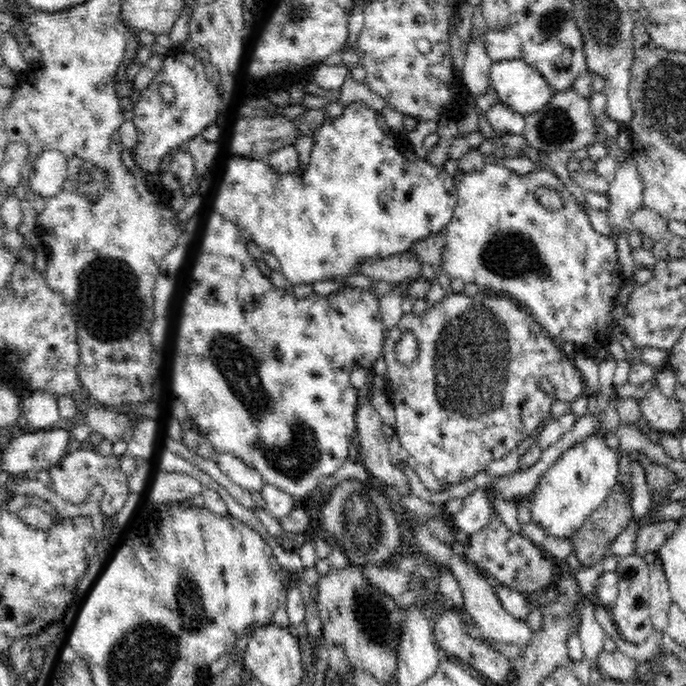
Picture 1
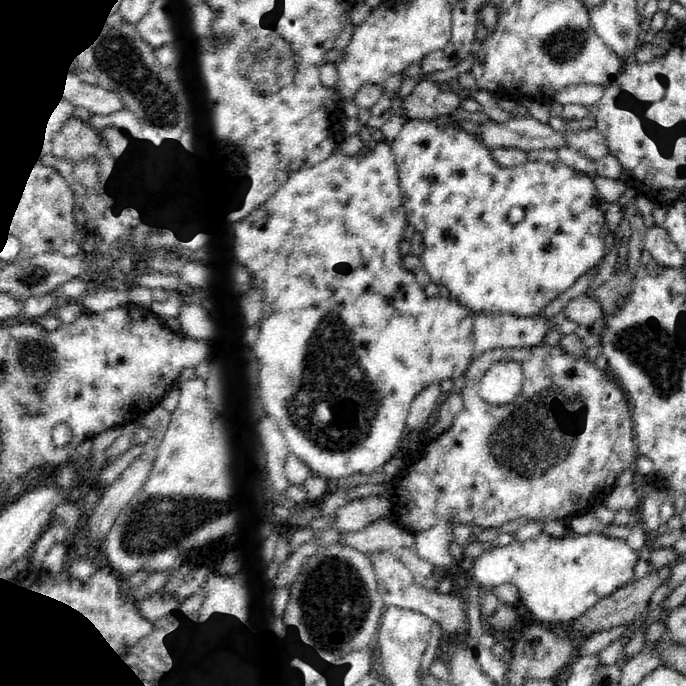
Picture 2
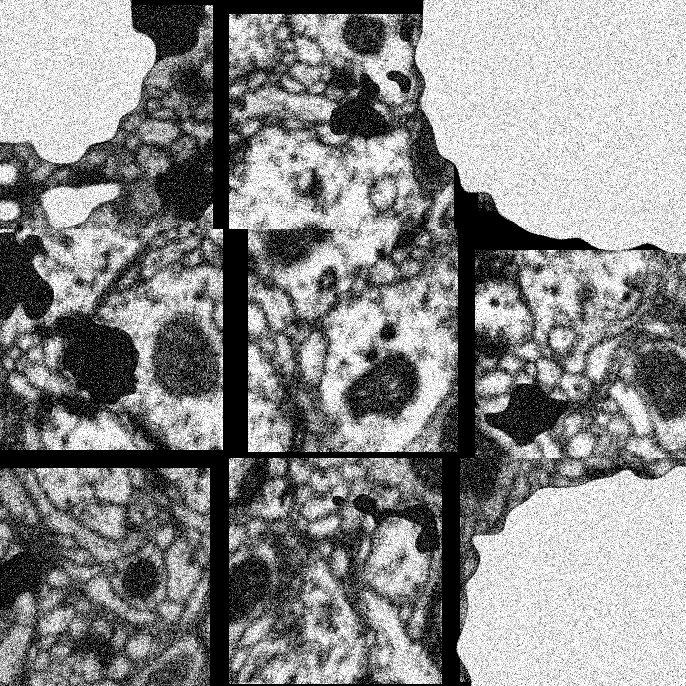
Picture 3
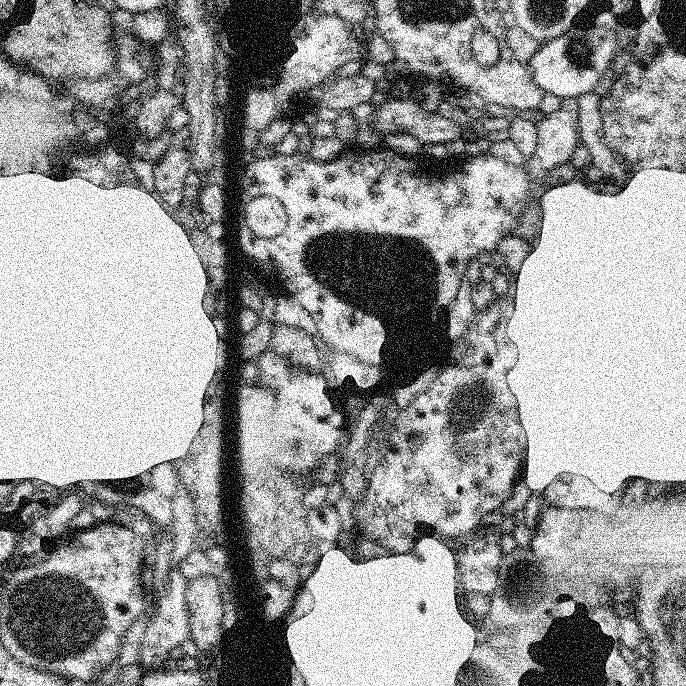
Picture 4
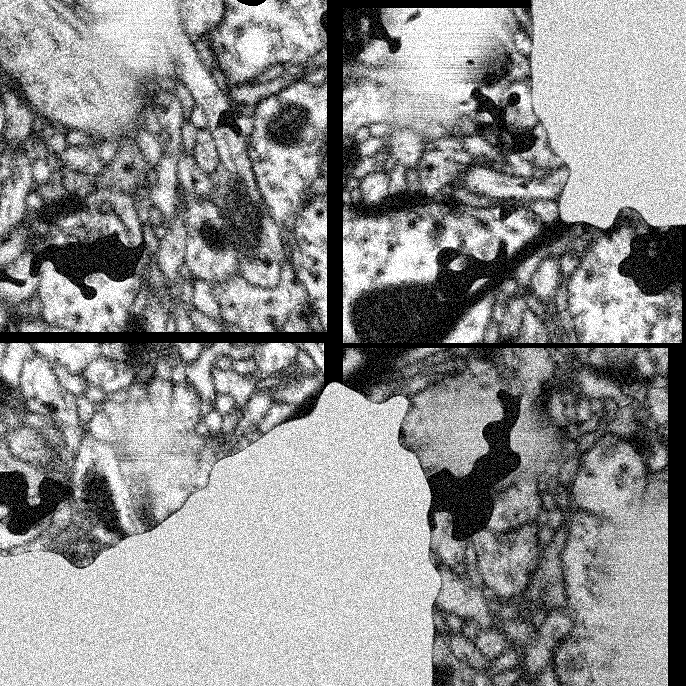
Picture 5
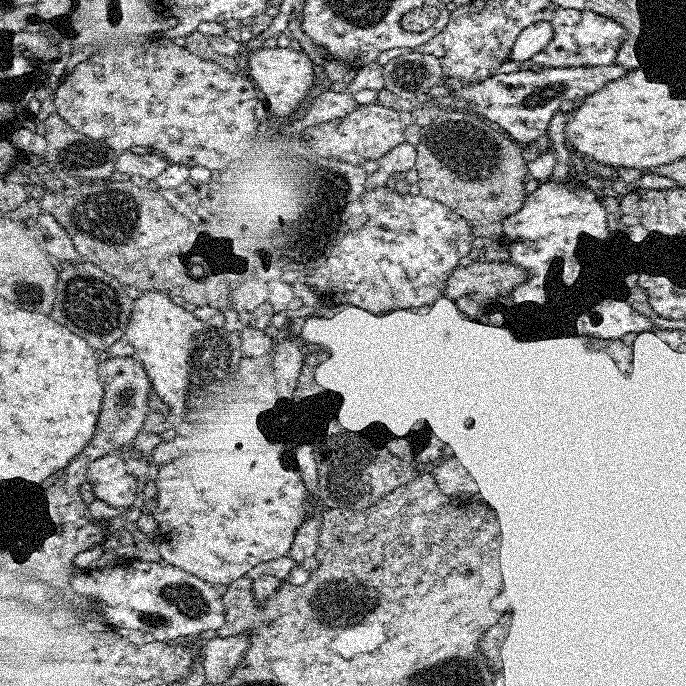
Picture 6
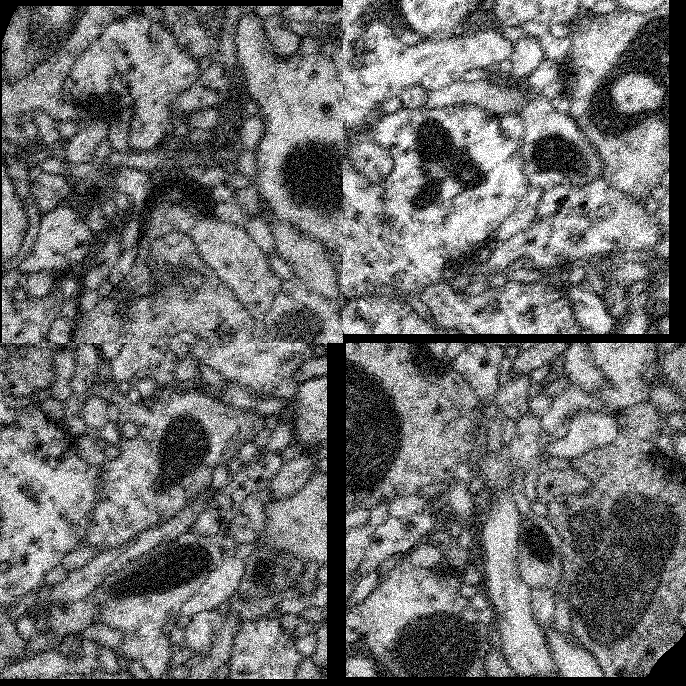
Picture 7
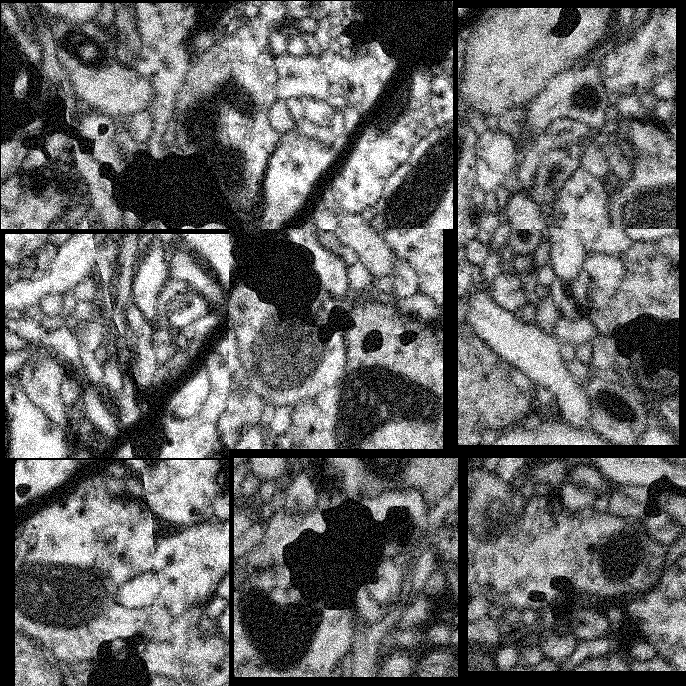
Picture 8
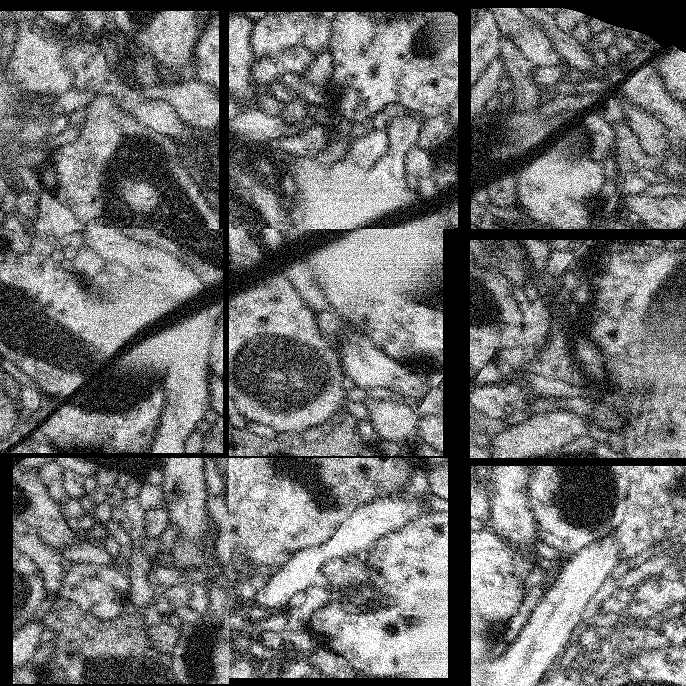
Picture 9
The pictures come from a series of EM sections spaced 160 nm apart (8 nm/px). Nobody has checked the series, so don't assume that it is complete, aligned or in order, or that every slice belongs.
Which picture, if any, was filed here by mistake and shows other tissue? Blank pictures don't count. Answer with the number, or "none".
6

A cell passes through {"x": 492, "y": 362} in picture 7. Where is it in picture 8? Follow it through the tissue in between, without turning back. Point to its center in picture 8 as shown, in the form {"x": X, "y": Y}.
{"x": 427, "y": 214}

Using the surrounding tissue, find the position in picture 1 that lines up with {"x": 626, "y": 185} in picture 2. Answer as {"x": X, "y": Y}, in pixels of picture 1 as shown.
{"x": 418, "y": 117}

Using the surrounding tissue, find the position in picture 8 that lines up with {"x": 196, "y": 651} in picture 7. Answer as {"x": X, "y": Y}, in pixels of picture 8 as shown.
{"x": 510, "y": 222}

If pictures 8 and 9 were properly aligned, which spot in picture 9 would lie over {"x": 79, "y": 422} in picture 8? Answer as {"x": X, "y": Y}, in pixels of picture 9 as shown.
{"x": 497, "y": 208}

